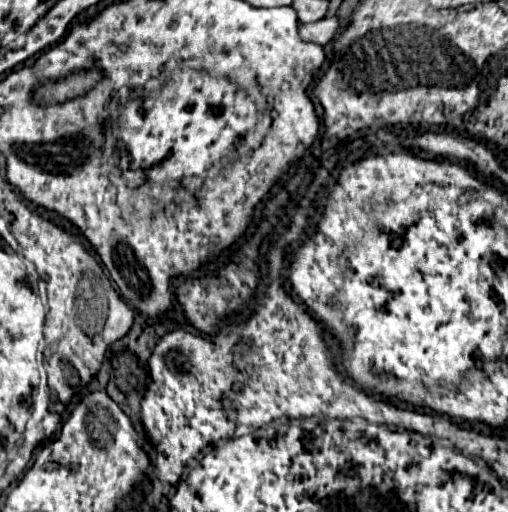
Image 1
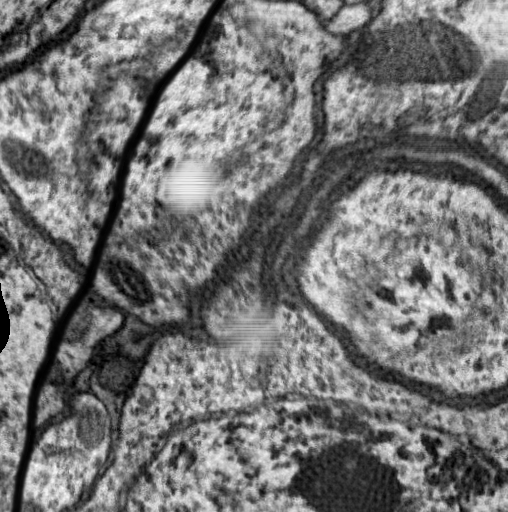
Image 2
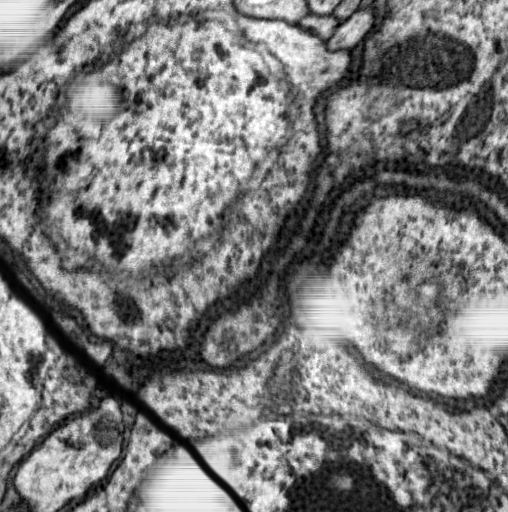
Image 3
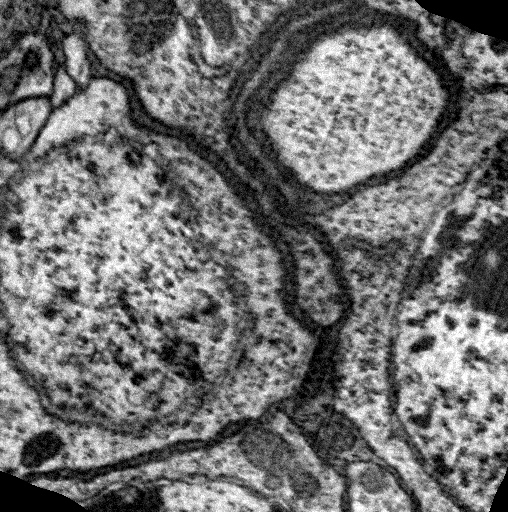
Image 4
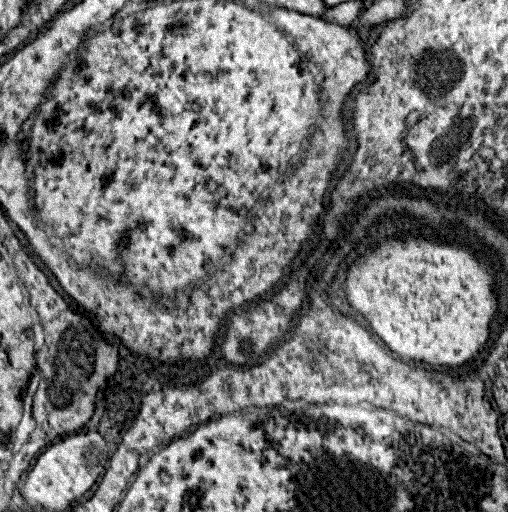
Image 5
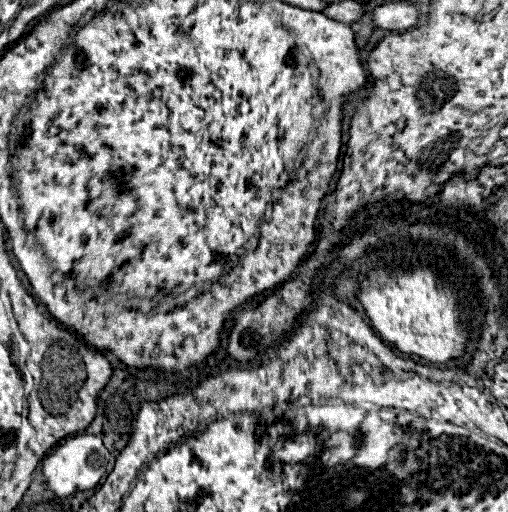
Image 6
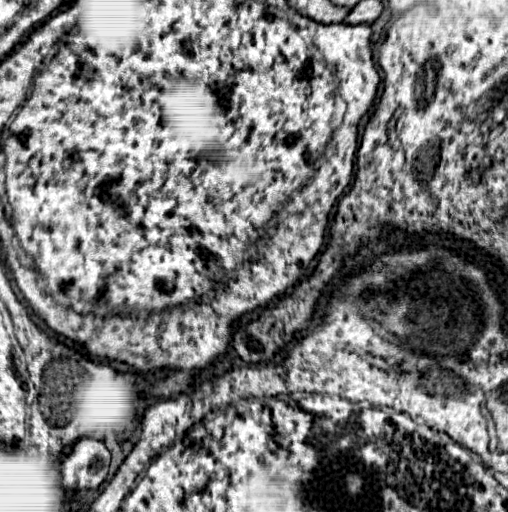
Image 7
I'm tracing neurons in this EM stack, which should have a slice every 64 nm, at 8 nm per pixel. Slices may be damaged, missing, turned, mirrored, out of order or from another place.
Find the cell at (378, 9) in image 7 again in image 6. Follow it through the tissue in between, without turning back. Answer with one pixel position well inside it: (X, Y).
(349, 12)

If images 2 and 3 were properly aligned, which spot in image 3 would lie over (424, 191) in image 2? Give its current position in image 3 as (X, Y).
(427, 204)

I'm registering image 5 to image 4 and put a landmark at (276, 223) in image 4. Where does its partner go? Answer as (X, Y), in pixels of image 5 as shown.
(293, 264)

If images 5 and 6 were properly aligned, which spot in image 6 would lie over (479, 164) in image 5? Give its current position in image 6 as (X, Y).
(475, 162)

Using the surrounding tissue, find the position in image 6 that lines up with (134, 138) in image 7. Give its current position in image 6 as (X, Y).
(142, 130)

